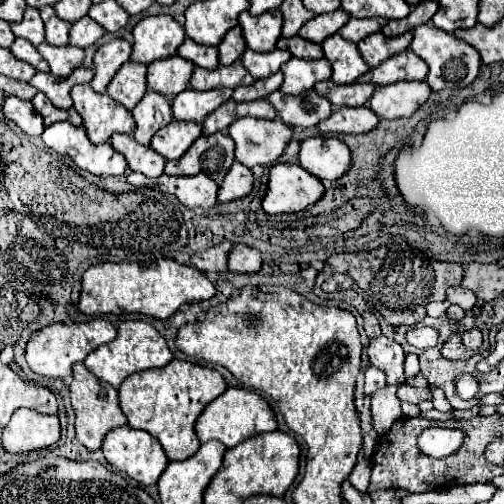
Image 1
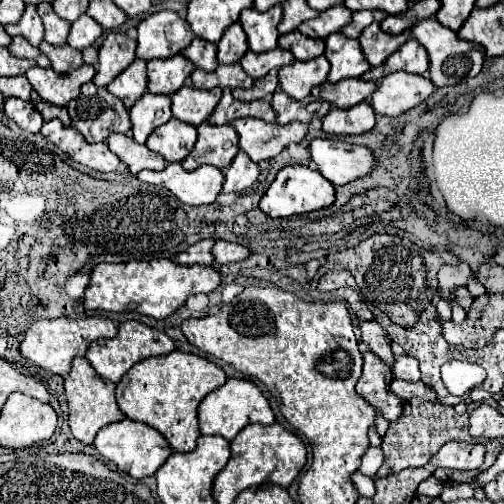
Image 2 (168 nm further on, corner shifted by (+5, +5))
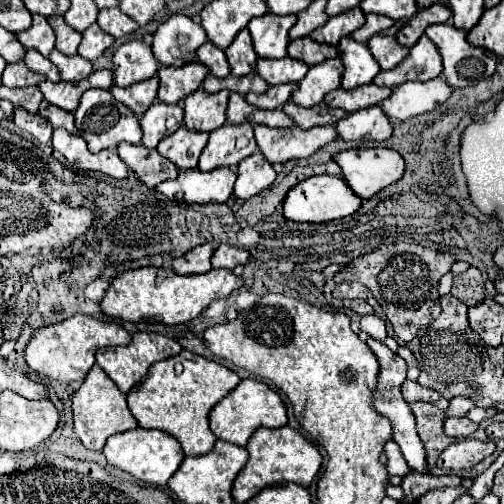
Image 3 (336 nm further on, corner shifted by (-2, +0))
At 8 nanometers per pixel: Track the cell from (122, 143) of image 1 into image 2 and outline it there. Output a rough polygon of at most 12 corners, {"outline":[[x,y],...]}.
{"outline":[[113,133],[109,149],[129,165],[161,171],[165,159],[139,145],[131,135]]}

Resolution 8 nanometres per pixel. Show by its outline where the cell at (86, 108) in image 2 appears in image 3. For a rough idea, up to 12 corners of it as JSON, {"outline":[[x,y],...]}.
{"outline":[[110,90],[84,92],[74,116],[90,152],[142,142]]}

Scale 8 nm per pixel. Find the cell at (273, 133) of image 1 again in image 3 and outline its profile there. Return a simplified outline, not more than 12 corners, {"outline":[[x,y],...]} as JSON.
{"outline":[[254,126],[272,164],[308,158],[338,136],[334,126]]}

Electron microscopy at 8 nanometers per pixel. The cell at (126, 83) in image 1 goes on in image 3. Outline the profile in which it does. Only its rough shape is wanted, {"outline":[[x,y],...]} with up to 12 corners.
{"outline":[[160,80],[112,86],[112,96],[138,118],[156,100]]}

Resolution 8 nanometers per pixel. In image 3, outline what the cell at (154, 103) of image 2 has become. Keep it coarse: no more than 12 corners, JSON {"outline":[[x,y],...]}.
{"outline":[[154,102],[140,118],[146,148],[166,138],[166,120],[182,122],[180,106]]}

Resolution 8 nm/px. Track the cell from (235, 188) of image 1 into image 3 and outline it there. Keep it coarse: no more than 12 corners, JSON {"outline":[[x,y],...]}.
{"outline":[[256,150],[238,164],[234,194],[248,200],[276,180],[272,164]]}

